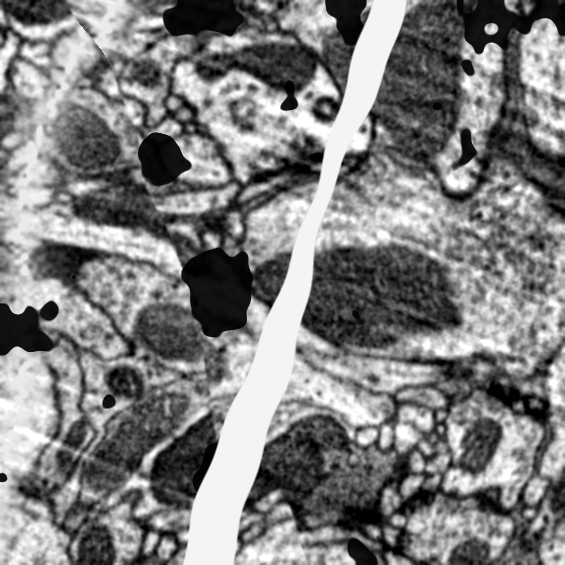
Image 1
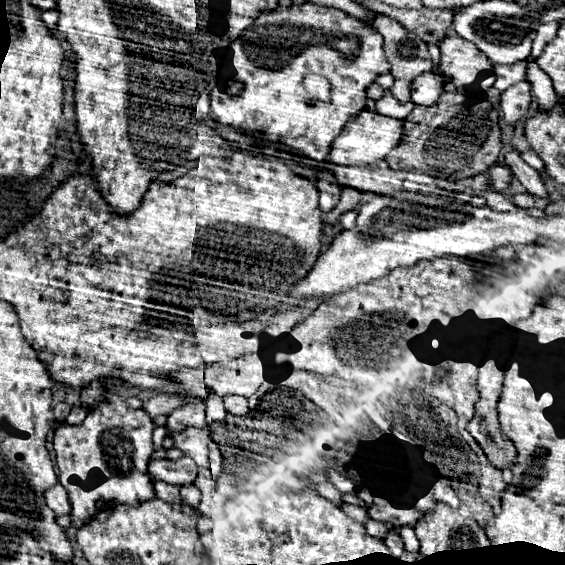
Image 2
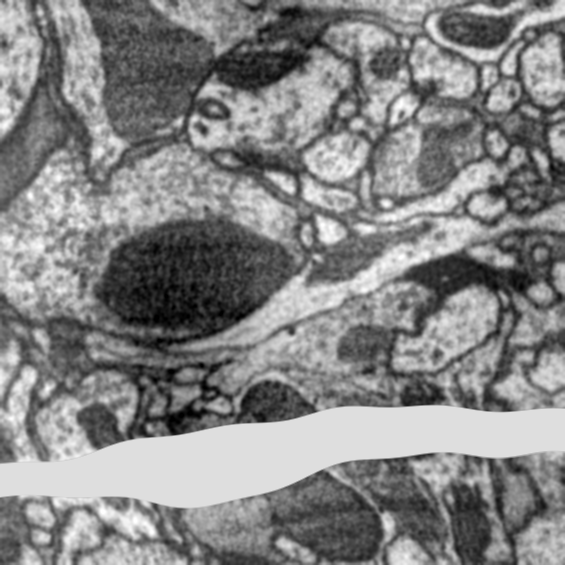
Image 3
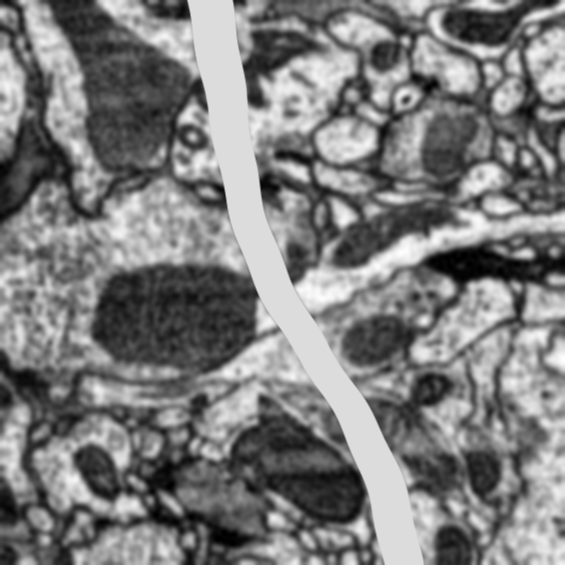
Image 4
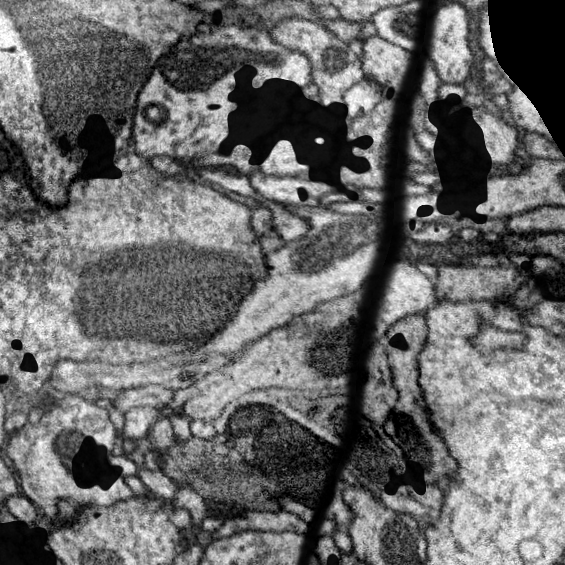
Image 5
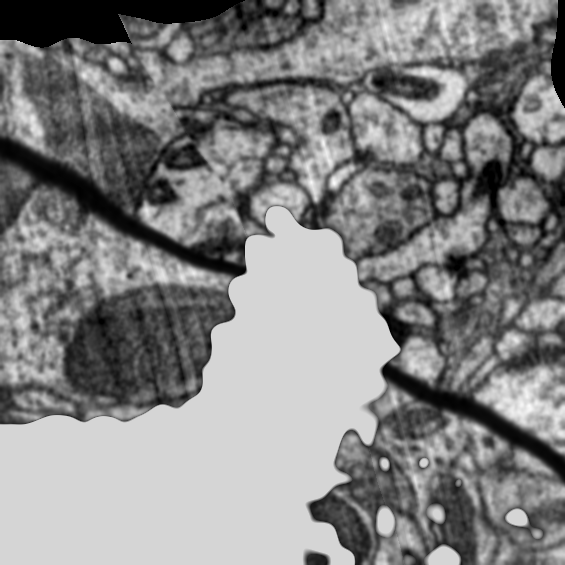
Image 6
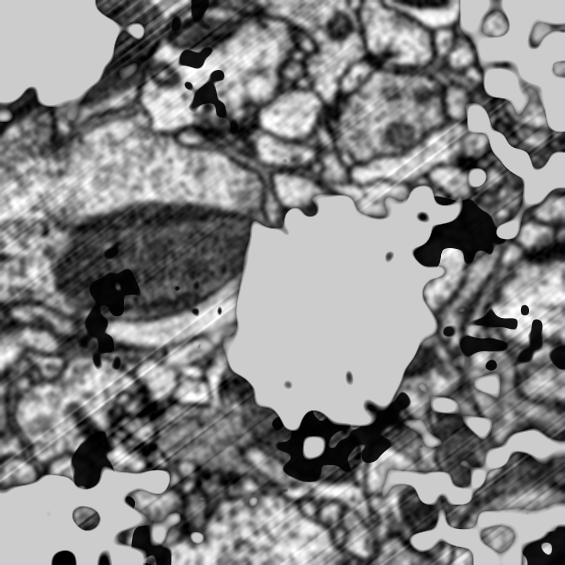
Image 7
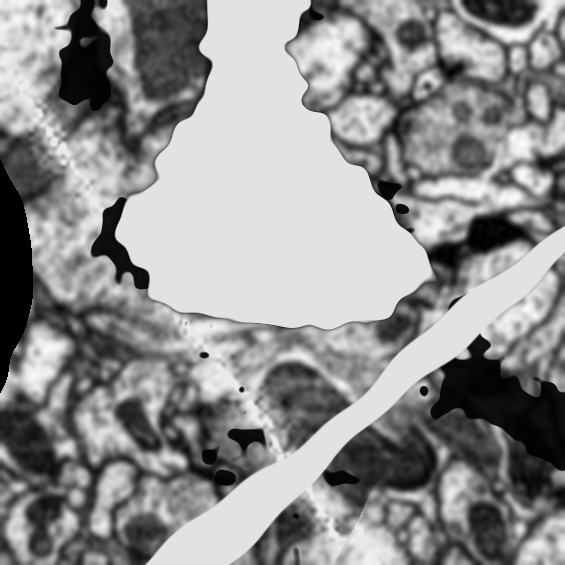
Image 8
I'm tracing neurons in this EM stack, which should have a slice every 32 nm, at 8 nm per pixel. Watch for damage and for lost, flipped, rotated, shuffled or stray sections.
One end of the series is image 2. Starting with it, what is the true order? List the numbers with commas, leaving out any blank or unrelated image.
2, 1, 5, 4, 3, 8, 7, 6

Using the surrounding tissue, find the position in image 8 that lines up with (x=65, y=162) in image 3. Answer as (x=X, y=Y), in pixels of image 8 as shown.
(x=97, y=132)

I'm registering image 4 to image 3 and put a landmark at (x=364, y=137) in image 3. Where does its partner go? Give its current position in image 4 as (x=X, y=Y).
(x=369, y=122)

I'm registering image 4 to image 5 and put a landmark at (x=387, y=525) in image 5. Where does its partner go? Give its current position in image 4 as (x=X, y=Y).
(x=445, y=533)

